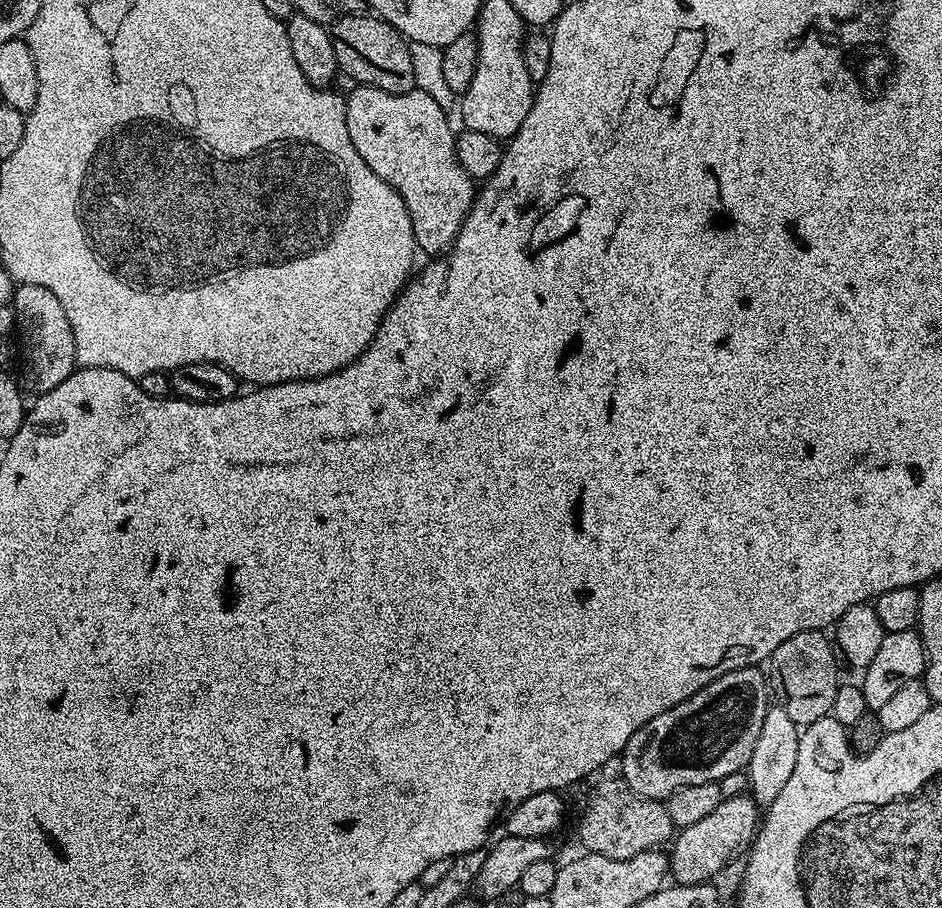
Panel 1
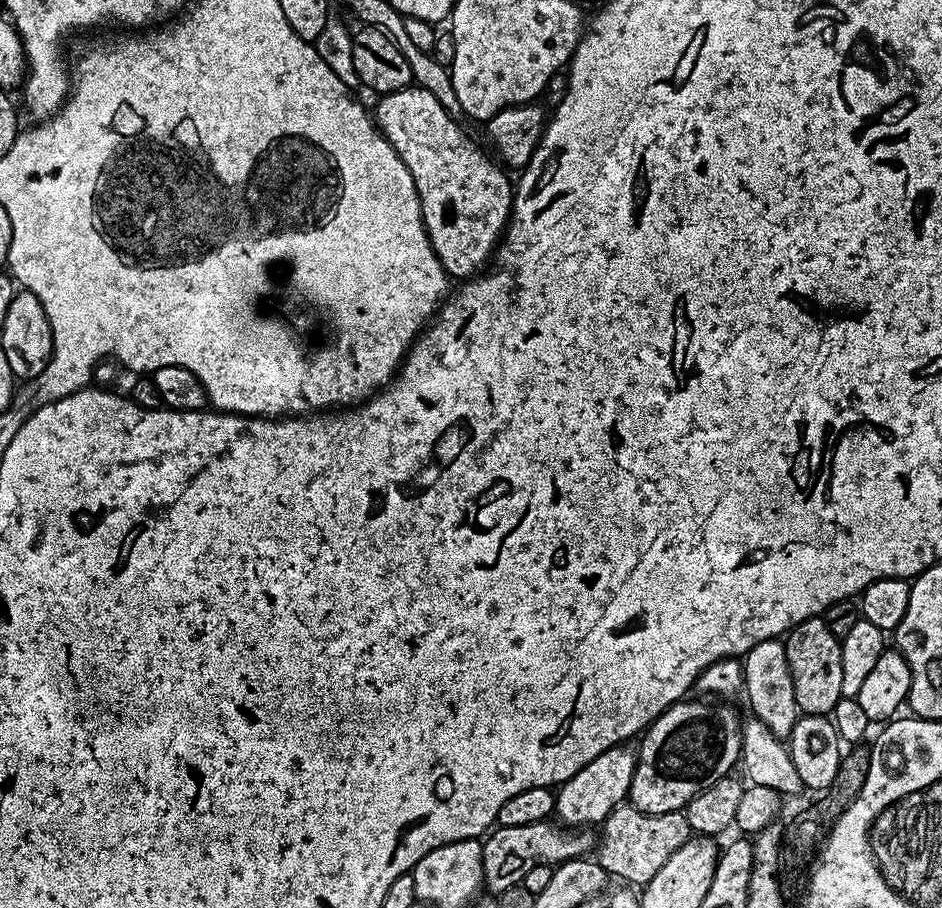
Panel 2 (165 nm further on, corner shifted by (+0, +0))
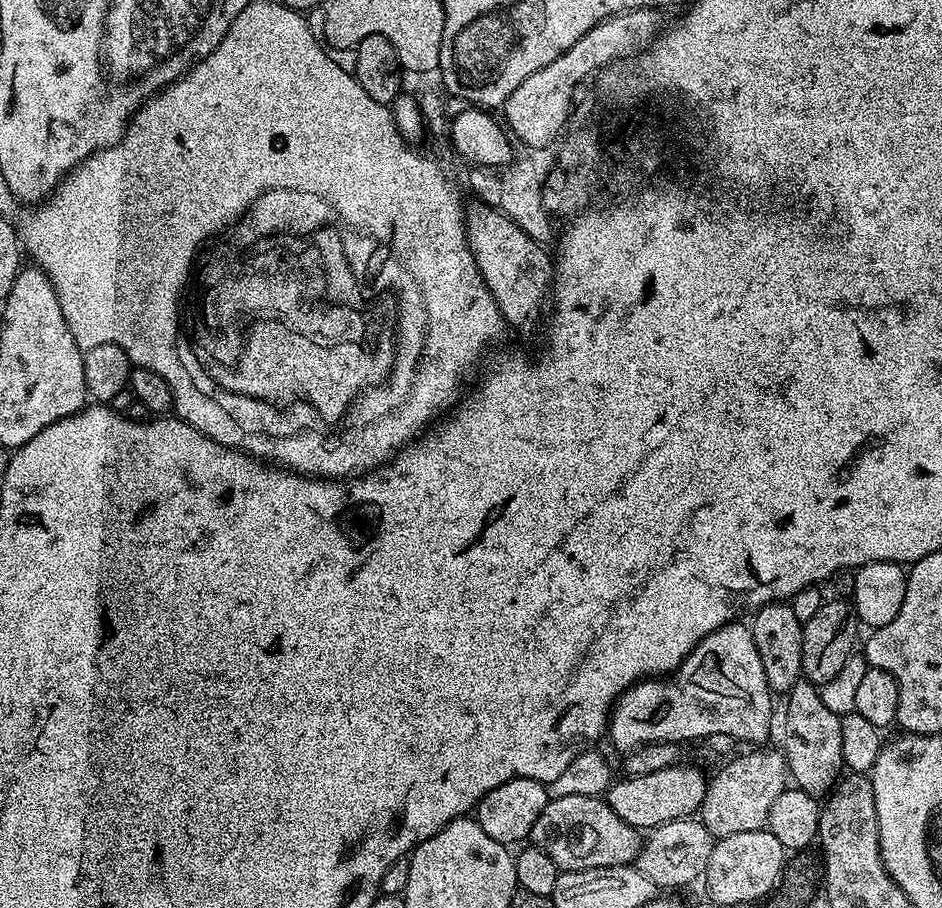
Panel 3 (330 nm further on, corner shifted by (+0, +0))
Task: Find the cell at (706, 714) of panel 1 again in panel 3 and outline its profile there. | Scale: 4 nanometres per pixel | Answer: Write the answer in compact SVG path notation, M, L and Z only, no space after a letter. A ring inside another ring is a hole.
M677 762L668 768L647 772L644 776L617 779L606 793L610 810L614 810L622 822L641 830L651 830L671 820L683 820L699 813L708 780L698 769L684 763Z

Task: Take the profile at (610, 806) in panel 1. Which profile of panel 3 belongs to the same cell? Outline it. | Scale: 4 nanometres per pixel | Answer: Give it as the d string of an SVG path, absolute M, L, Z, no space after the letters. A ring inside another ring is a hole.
M685 818L683 820L671 820L662 826L651 829L643 837L640 845L640 855L636 857L634 866L650 882L654 882L657 889L676 890L683 884L692 884L701 879L710 862L710 854L714 838L710 830L698 818Z

